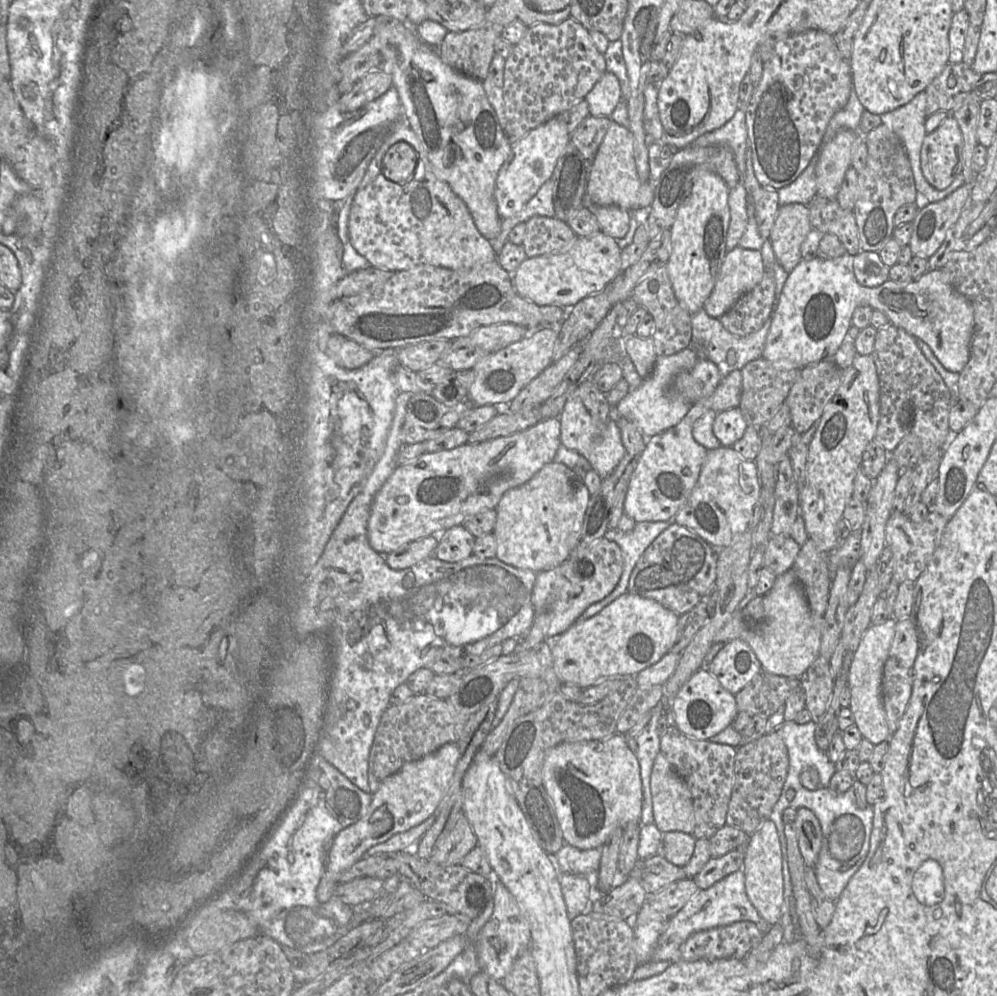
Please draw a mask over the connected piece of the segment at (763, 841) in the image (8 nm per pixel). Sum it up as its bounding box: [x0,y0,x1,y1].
[742,819,784,926]

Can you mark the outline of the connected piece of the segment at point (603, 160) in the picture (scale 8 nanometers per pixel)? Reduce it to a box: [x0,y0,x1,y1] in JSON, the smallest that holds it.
[586,120,653,211]

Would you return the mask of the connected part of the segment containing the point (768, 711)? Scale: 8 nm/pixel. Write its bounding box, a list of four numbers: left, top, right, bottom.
[735,670,801,718]

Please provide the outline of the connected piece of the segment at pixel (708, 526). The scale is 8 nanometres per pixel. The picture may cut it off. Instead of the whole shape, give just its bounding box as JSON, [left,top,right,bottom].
[674,447,761,548]

